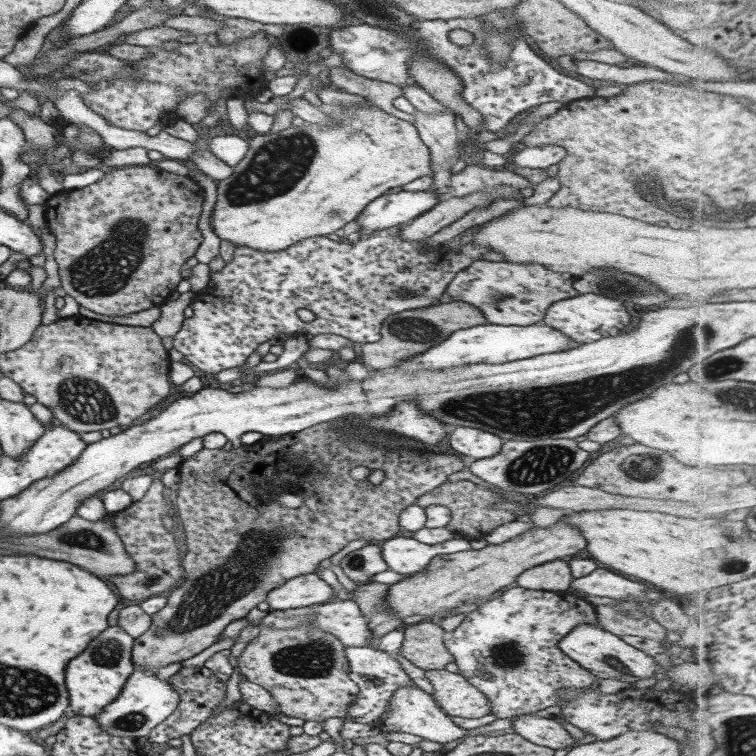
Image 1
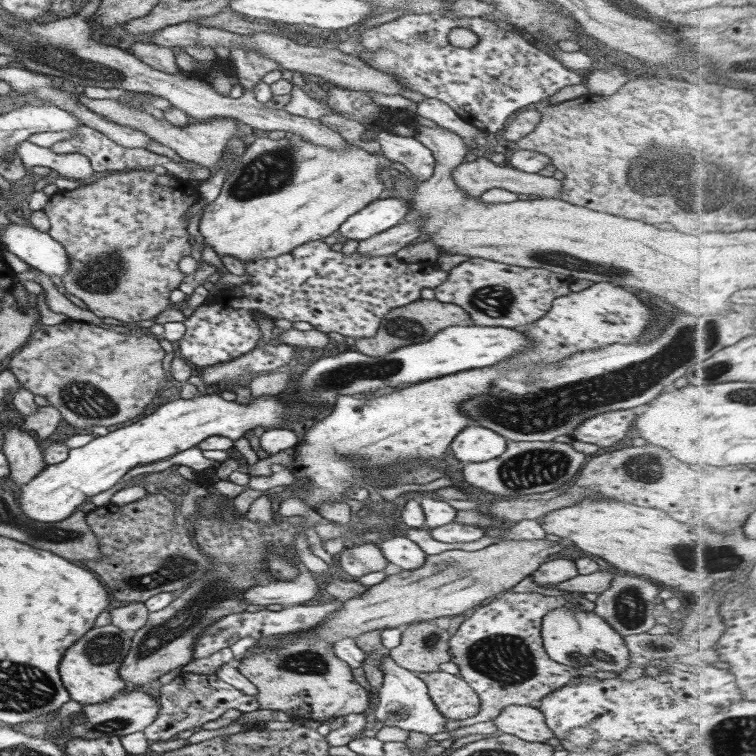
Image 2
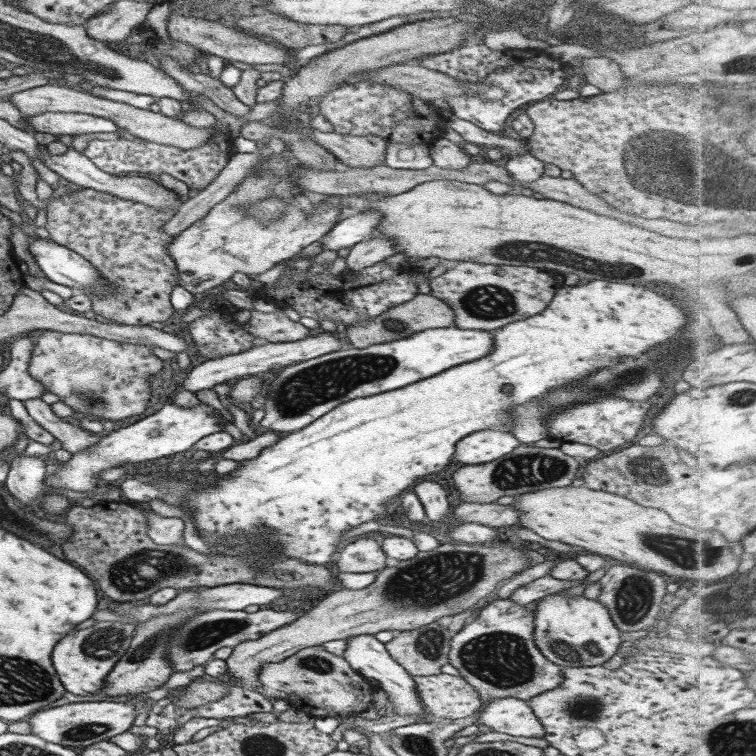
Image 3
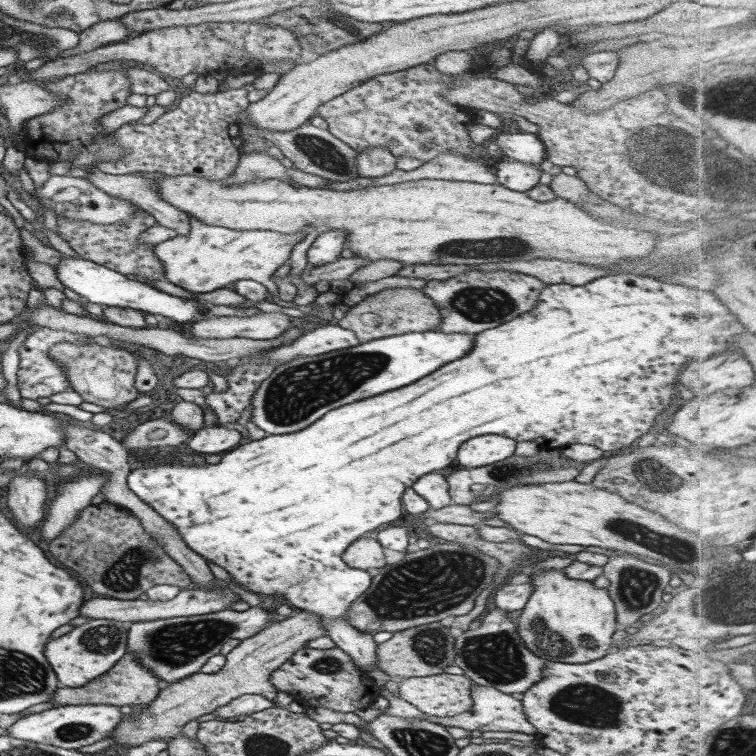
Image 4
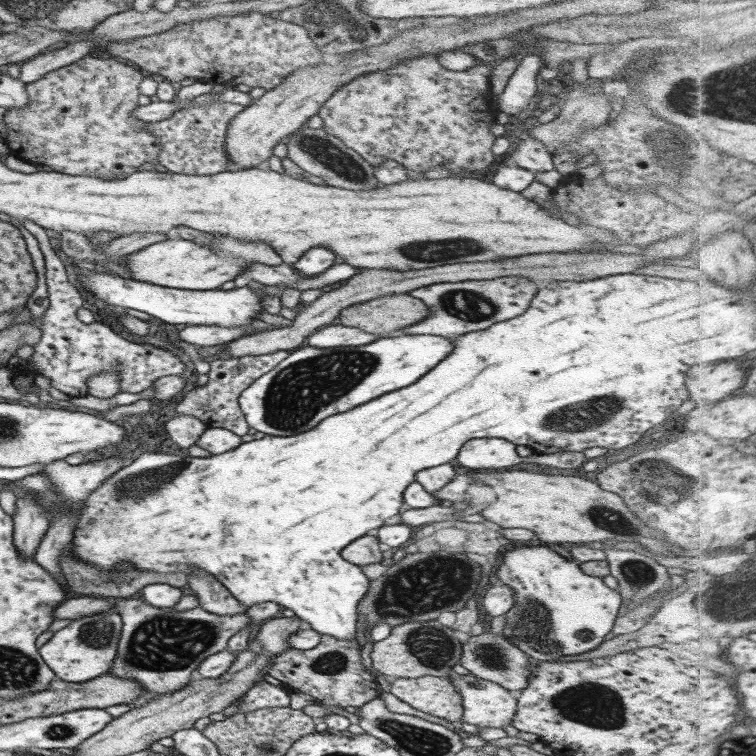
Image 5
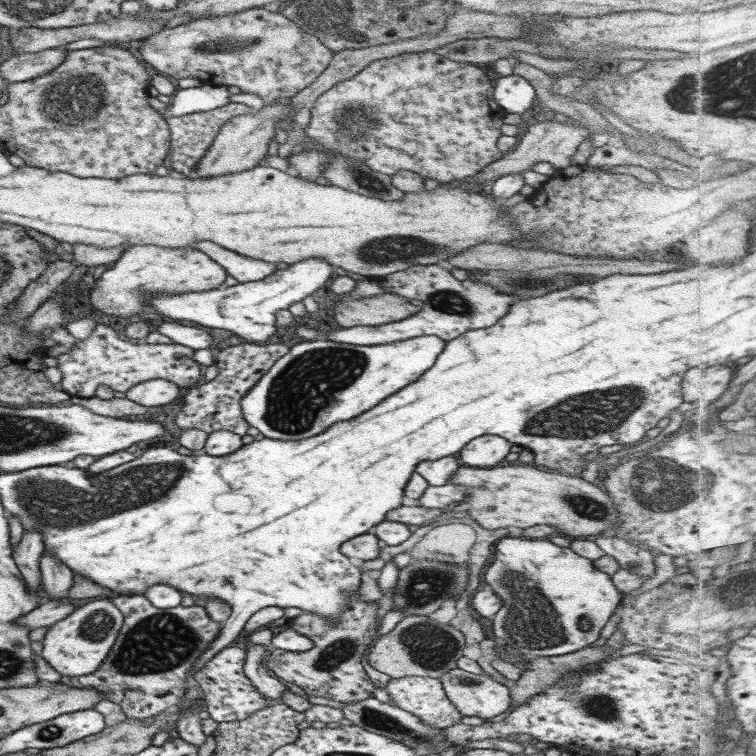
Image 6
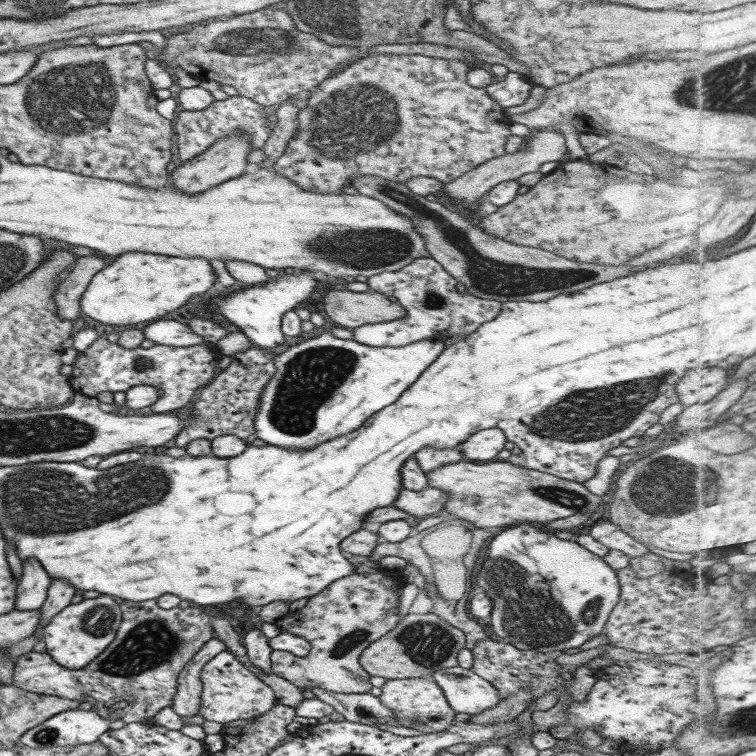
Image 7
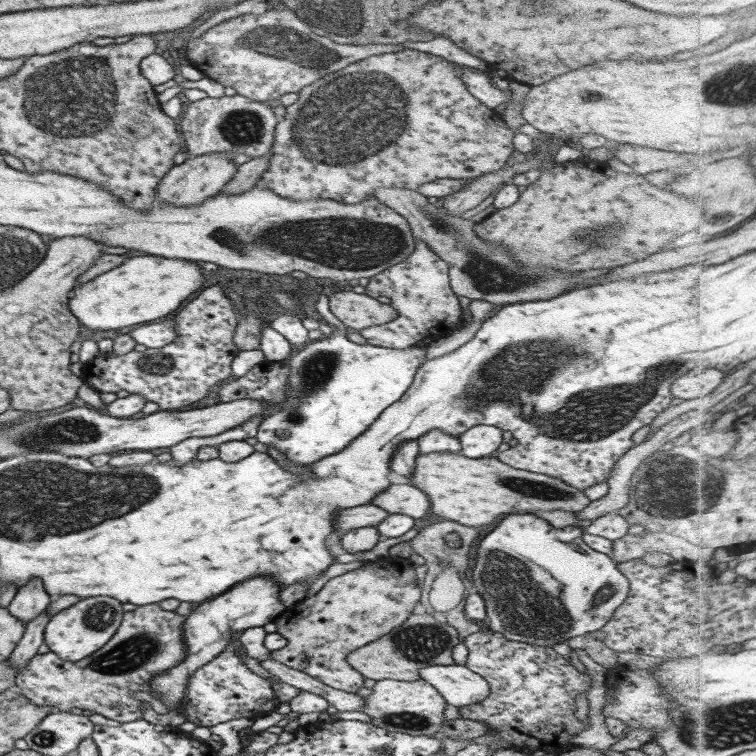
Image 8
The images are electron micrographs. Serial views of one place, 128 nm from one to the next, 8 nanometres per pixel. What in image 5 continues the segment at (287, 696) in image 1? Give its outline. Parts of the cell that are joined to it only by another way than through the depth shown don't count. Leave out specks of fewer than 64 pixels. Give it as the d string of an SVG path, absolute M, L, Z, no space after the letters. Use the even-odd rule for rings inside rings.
M320 635L320 642L309 650L289 648L273 658L267 675L279 680L288 691L305 693L317 703L325 706L345 709L363 707L380 696L375 677L364 670L360 664L360 651L355 639L337 641L332 637Z

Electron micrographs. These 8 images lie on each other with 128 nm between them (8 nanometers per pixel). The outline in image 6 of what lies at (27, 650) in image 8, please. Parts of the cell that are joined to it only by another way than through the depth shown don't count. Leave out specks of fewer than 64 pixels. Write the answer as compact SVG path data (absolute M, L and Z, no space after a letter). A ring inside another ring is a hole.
M43 553L39 558L39 574L47 600L65 600L67 589L73 582L73 574L57 557Z

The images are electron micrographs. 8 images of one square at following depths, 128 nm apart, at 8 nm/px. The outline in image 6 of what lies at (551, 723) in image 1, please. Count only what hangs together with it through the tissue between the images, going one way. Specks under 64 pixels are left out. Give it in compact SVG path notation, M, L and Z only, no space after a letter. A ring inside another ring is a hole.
M455 668L439 676L439 680L448 701L461 716L477 716L489 721L509 711L510 692L491 677Z

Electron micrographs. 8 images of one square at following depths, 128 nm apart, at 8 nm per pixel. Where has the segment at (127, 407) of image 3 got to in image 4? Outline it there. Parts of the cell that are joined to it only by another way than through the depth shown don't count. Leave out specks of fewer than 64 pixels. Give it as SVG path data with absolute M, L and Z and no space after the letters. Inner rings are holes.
M63 341L51 345L47 356L59 364L65 372L69 389L77 392L83 402L91 402L103 408L119 409L137 398L137 389L133 386L137 360L133 353L117 345L107 346L97 343L69 343Z

